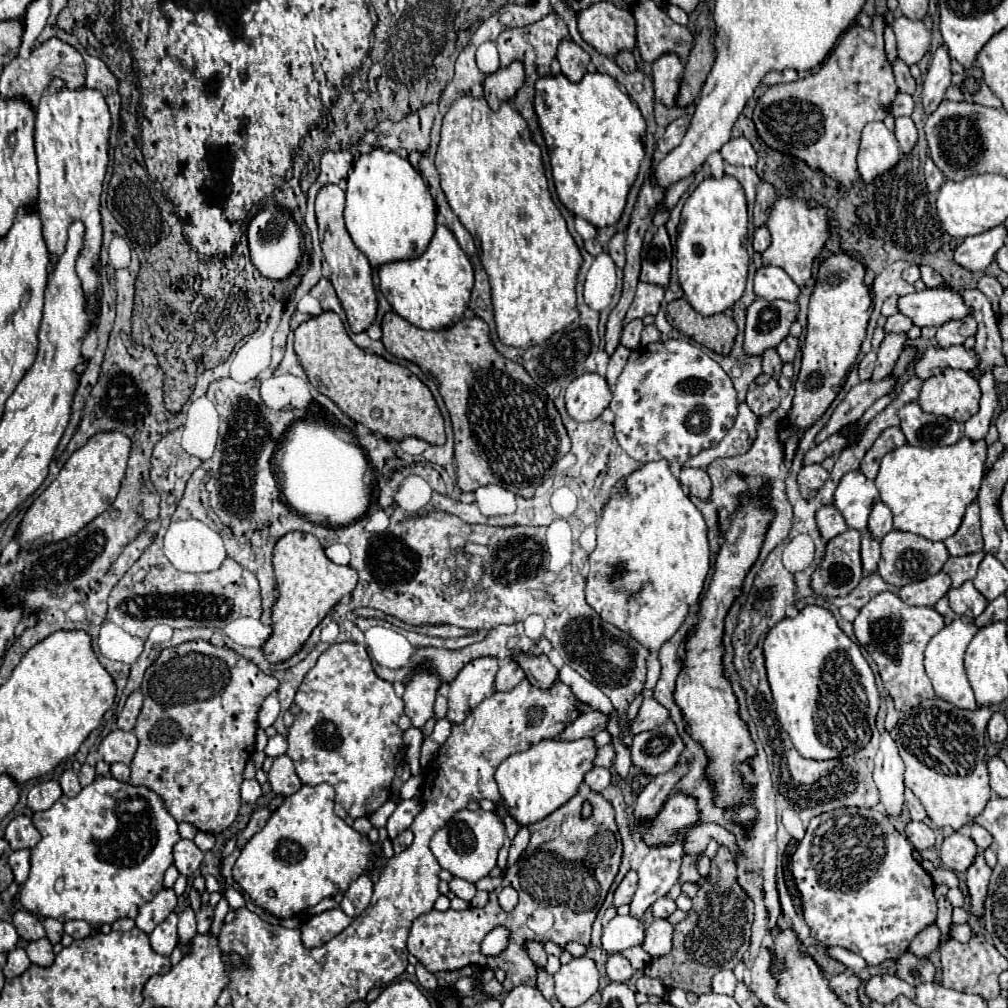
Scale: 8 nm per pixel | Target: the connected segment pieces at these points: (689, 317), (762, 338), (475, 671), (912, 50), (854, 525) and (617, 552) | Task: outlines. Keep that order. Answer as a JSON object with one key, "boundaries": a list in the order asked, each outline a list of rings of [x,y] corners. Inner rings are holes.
{"boundaries":[[[[685,299],[671,301],[667,305],[667,311],[673,319],[673,327],[685,337],[693,339],[699,345],[705,345],[719,355],[727,357],[731,353],[737,337],[737,325],[729,315],[721,313],[703,317],[693,311],[693,307]]],[[[755,299],[747,309],[745,351],[749,351],[749,355],[761,355],[765,349],[777,347],[797,319],[797,311],[797,303]]],[[[481,657],[467,663],[457,679],[447,689],[447,721],[463,723],[467,715],[485,699],[489,699],[493,691],[493,679],[497,673],[499,661]]],[[[897,17],[893,23],[897,37],[897,53],[907,65],[915,65],[931,47],[931,33],[923,21],[911,21],[907,17]]],[[[853,471],[841,479],[835,491],[833,505],[841,511],[851,529],[865,531],[867,519],[877,501],[879,501],[879,491],[875,483],[865,475],[861,475],[861,471]]],[[[665,459],[655,463],[645,463],[637,471],[623,479],[623,495],[611,497],[605,507],[597,527],[597,547],[589,555],[589,575],[585,585],[587,603],[601,615],[603,621],[613,623],[617,629],[629,633],[641,645],[649,647],[651,655],[647,659],[647,681],[645,691],[653,691],[659,679],[659,647],[669,641],[675,631],[685,621],[689,607],[697,603],[705,577],[709,571],[709,543],[707,527],[701,511],[691,503],[689,495],[681,489],[677,477],[673,477],[669,463]]]]}

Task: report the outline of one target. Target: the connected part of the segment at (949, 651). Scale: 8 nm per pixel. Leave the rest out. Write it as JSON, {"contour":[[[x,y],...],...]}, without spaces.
{"contour":[[[955,619],[951,625],[943,627],[927,645],[925,649],[925,671],[933,683],[935,695],[955,707],[961,709],[969,709],[975,711],[977,703],[975,703],[975,695],[973,689],[967,681],[965,675],[965,667],[963,667],[963,657],[965,657],[965,649],[969,645],[969,641],[973,639],[973,635],[977,633],[977,625],[973,621],[965,621],[965,619]]]}

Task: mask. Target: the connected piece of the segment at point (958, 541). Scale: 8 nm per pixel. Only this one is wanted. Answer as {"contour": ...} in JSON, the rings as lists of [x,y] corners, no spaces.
{"contour":[[[977,501],[967,507],[961,527],[957,529],[957,533],[953,537],[949,537],[945,541],[945,547],[947,547],[947,551],[949,551],[951,557],[977,553],[977,551],[983,549],[981,523],[979,523],[979,505],[977,505]]]}

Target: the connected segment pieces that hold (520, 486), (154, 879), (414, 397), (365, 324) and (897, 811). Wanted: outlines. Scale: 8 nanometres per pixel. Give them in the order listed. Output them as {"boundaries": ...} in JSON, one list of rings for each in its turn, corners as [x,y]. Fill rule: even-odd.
{"boundaries":[[[[387,313],[383,317],[383,337],[381,337],[381,343],[385,345],[385,349],[395,355],[397,359],[407,359],[407,361],[413,361],[415,365],[419,365],[419,369],[425,373],[425,375],[431,375],[437,385],[439,385],[439,393],[445,401],[445,407],[451,415],[451,423],[453,423],[453,431],[455,431],[455,463],[457,463],[457,485],[463,489],[463,491],[475,491],[479,487],[485,487],[485,485],[499,485],[507,491],[513,491],[515,495],[519,497],[525,497],[525,499],[531,499],[535,495],[535,489],[543,483],[543,479],[549,477],[555,473],[555,463],[571,449],[571,439],[569,439],[569,433],[561,421],[561,415],[559,411],[555,409],[553,401],[547,397],[547,393],[531,379],[531,375],[523,369],[523,365],[515,363],[515,361],[509,361],[505,359],[491,343],[491,337],[489,337],[489,327],[485,321],[481,321],[479,317],[473,317],[473,319],[461,319],[457,325],[449,327],[449,329],[441,329],[441,331],[425,331],[425,329],[419,329],[419,327],[413,327],[411,323],[407,323],[403,317],[399,317],[397,313]]],[[[97,777],[91,785],[83,787],[77,797],[63,795],[51,809],[35,813],[33,823],[41,831],[41,841],[31,851],[33,867],[19,891],[23,907],[39,919],[53,917],[61,923],[83,919],[91,927],[111,925],[121,917],[135,919],[139,907],[149,903],[163,889],[163,875],[173,865],[173,845],[181,841],[177,821],[157,793],[147,787],[121,783],[113,777]],[[89,841],[97,853],[105,853],[101,849],[115,849],[115,843],[119,843],[119,849],[125,853],[119,857],[89,857]]],[[[327,311],[301,323],[295,329],[295,353],[311,385],[337,403],[347,417],[369,427],[373,433],[381,433],[393,441],[417,437],[431,445],[445,443],[443,415],[439,413],[429,387],[407,367],[359,349],[347,335],[337,313]]],[[[325,185],[315,201],[315,213],[317,213],[317,225],[319,225],[319,239],[323,249],[322,274],[333,283],[337,297],[345,309],[347,323],[353,333],[363,333],[369,329],[369,325],[377,317],[377,295],[371,281],[371,265],[367,257],[355,247],[351,241],[345,221],[343,221],[343,209],[345,209],[345,193],[339,189],[339,185]]],[[[889,733],[881,735],[881,747],[875,755],[873,779],[881,795],[881,805],[887,817],[899,817],[903,809],[903,759],[897,753],[895,741]]]]}

